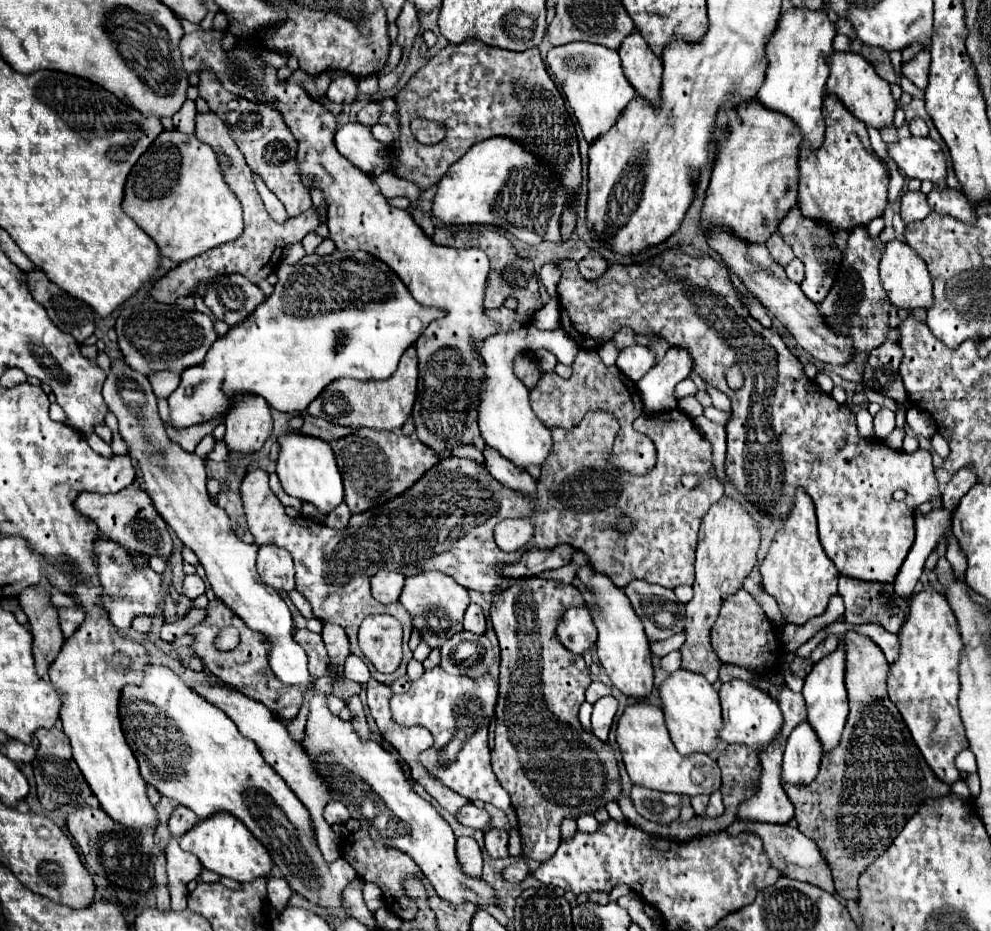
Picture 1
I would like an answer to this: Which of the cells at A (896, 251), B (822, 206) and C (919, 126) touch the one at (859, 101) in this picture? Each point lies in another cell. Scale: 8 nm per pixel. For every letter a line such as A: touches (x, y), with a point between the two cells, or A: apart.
A: apart
B: touches (847, 108)
C: apart

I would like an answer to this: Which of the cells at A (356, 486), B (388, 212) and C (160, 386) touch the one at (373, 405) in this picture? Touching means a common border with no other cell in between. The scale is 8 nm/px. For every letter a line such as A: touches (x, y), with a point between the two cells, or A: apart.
A: touches (377, 429)
B: touches (417, 380)
C: apart

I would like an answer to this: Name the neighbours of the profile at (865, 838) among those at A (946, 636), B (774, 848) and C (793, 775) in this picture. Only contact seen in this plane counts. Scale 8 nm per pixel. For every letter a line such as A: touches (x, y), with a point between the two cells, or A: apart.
A: touches (910, 731)
B: touches (821, 855)
C: touches (809, 782)

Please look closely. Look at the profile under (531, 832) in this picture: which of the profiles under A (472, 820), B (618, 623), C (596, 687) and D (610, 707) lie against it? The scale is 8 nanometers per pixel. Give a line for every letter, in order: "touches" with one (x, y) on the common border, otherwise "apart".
A: apart
B: touches (580, 593)
C: touches (586, 689)
D: touches (598, 738)

